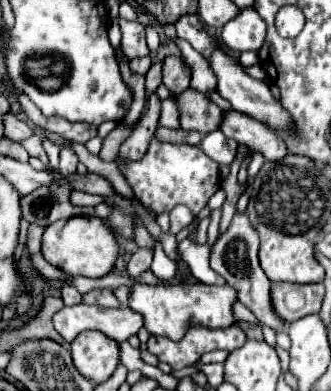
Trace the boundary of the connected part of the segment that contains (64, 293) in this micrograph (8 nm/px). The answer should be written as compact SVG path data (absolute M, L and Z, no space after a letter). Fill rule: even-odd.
M65 286L65 288L61 290L61 298L63 298L63 302L65 302L67 306L73 306L73 304L79 304L79 302L81 302L81 294L79 294L73 286Z

